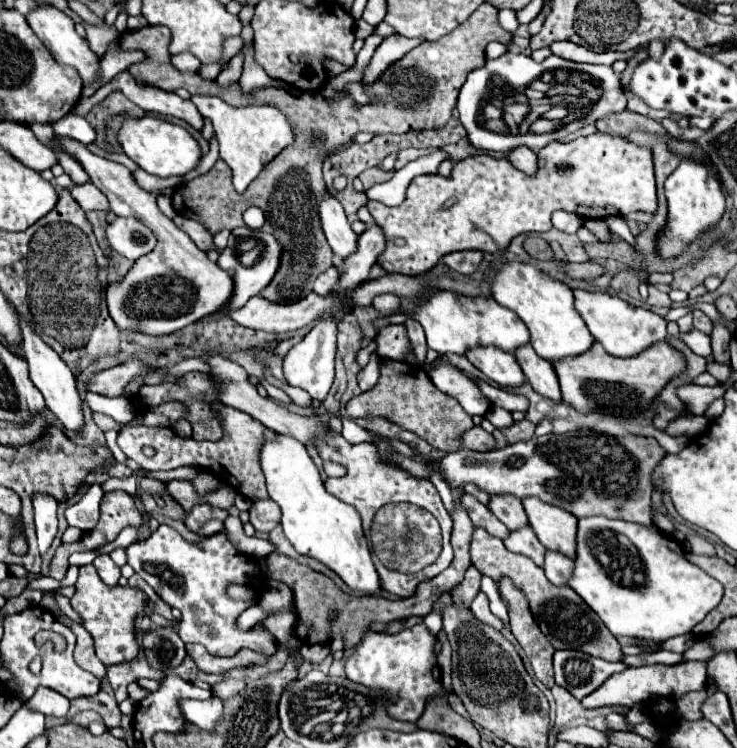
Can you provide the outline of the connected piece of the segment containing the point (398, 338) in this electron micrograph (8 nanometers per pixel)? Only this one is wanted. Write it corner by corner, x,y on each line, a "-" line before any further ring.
386,325
376,337
376,343
376,353
380,355
380,359
406,361
410,353
410,339
406,335
404,325

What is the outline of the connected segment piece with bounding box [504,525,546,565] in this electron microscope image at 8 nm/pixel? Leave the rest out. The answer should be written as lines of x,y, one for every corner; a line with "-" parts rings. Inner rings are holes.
522,527
512,531
506,539
504,539
506,549
510,549
512,553
520,553
524,557
530,557
536,565
544,563
544,551
546,547
540,547
540,541
536,539
532,527

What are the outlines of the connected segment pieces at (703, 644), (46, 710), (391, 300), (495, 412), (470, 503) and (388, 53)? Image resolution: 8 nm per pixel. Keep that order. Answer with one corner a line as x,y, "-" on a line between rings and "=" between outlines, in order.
700,639
696,641
690,649
686,649
684,653
684,661
710,661
714,657
714,651
712,651
712,645
708,643
708,639
=
38,687
36,695
28,701
28,705
44,715
54,715
54,717
66,717
68,715
68,707
70,707
70,701
52,691
52,689
46,689
46,687
=
382,293
382,295
376,295
374,297
374,307
382,313
396,313
398,311
398,305
400,305
400,299
396,295
390,295
390,293
=
492,407
492,409
486,413
486,419
490,419
490,421
492,421
492,425
494,425
494,427
498,427
498,429
510,427
510,425
514,423
512,415
510,415
510,413
506,413
506,411
504,411
504,409
500,409
500,407
=
464,493
464,495
462,495
462,503
464,503
464,509
468,511
474,527
480,525
480,527
488,529
490,535
500,537
500,539
504,539
504,535
508,535
508,527
506,527
492,511
488,511
488,507
482,505
476,497
=
400,35
386,37
384,43
372,55
368,67
364,69
362,83
364,85
374,85
376,79
378,79
378,75
382,75
390,65
394,65
396,61
400,61
408,51
412,51
418,45
422,45
424,41
426,39
406,39
406,37
400,37

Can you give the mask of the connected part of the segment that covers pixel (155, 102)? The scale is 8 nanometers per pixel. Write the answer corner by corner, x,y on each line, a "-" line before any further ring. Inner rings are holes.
128,71
116,75
112,81
98,89
92,97
88,99
81,98
72,110
72,113
85,117
94,105
102,102
115,91
124,93
132,103
136,103
144,111
154,111
154,113
160,113
160,115
168,113
168,115
180,117
182,121
186,121
190,127
198,129
198,131
202,131
202,127
204,127
204,117
200,115
200,111
194,107
192,101
184,101
176,93
156,91
156,87
140,87
128,75

